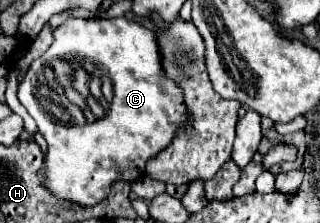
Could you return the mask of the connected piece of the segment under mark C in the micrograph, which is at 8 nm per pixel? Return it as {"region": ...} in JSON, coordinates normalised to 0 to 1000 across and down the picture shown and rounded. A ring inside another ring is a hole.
{"region":[[[394,76],[213,85],[169,139],[156,220],[125,265],[100,274],[56,372],[50,426],[150,641],[150,686],[138,713],[144,794],[125,812],[125,830],[181,892],[250,928],[294,928],[331,892],[350,821],[363,812],[413,821],[444,794],[463,713],[513,677],[556,587],[575,578],[594,525],[594,498],[575,462],[575,408],[563,408],[550,363],[513,336],[488,148],[431,94],[400,94]],[[213,238],[269,256],[288,283],[325,300],[356,381],[344,498],[294,552],[256,570],[169,552],[163,525],[125,480],[113,435],[119,318],[131,318],[138,283],[156,265]]]}

